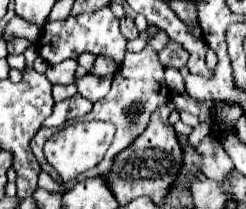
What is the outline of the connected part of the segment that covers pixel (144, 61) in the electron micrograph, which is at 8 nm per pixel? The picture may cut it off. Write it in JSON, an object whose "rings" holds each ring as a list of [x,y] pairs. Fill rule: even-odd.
{"rings":[[[145,47],[143,51],[139,53],[127,53],[119,71],[115,73],[113,77],[113,83],[111,83],[111,91],[99,99],[93,109],[89,111],[82,119],[84,121],[108,121],[115,125],[117,133],[115,133],[115,139],[111,143],[111,147],[107,150],[105,157],[102,161],[93,169],[87,170],[77,178],[65,183],[65,189],[71,189],[79,181],[83,181],[87,178],[93,178],[97,176],[104,176],[108,171],[111,171],[113,167],[113,159],[125,151],[149,125],[149,119],[151,119],[151,113],[155,109],[159,109],[161,105],[169,103],[169,87],[163,79],[163,71],[165,67],[161,65],[157,53],[151,49],[151,47]]]}

